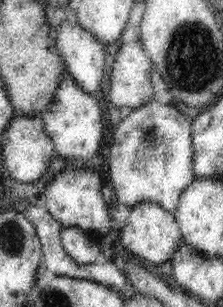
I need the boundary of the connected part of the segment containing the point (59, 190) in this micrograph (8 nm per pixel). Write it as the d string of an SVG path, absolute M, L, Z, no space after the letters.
M93 166L86 169L64 169L54 175L53 180L46 185L43 195L46 198L46 209L63 228L77 227L96 238L104 237L111 228L111 215L101 194L99 175Z

